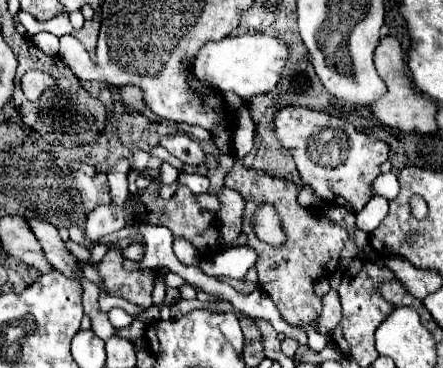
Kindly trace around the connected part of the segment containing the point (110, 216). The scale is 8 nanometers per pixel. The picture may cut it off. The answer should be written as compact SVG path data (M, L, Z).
M127 199L127 207L117 207L115 203L97 207L89 213L87 225L85 225L85 239L91 243L97 243L101 237L115 233L125 227L125 217L133 217L133 201Z

